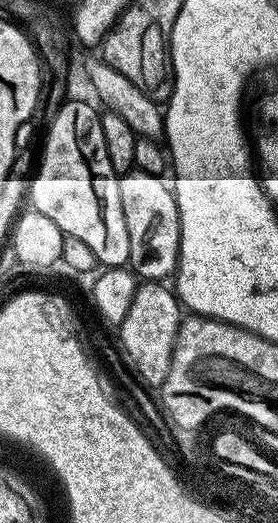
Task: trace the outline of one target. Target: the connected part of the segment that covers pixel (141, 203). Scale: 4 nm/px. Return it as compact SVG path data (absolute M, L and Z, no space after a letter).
M133 170L123 173L118 182L118 198L122 198L122 214L130 234L128 264L144 282L164 282L175 277L180 257L180 215L176 193L166 181L164 176Z

